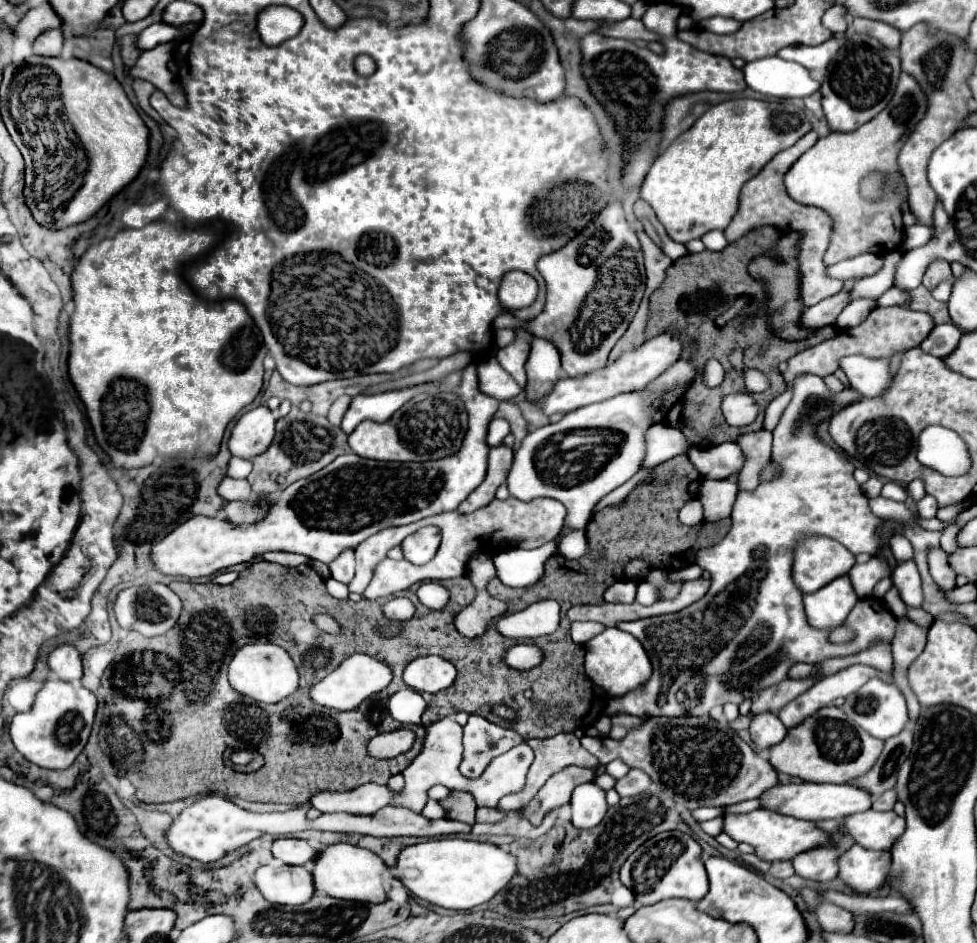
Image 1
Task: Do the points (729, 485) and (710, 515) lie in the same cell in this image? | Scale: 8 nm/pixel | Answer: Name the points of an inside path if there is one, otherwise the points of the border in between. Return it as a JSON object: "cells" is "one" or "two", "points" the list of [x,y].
{"cells":"one","points":[[725,502]]}

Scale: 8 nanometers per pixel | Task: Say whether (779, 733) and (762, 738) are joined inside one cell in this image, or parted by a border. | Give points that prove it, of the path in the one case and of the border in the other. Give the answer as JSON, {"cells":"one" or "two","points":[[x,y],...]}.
{"cells":"one","points":[[770,735]]}

